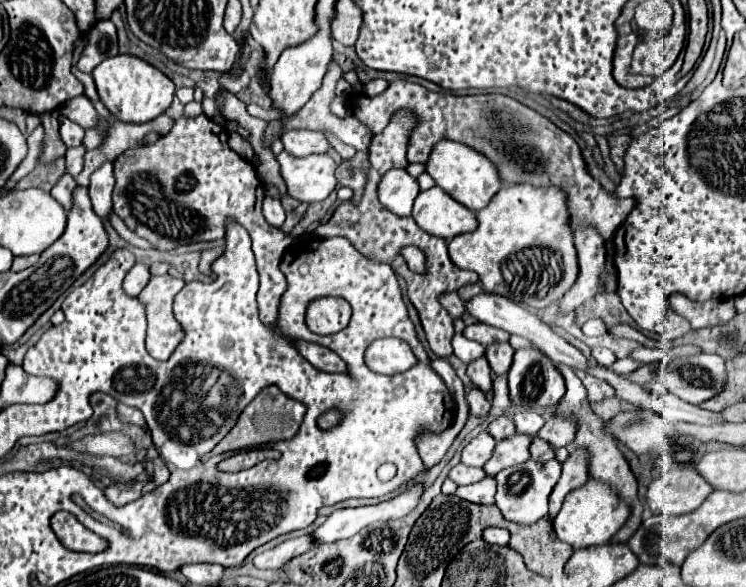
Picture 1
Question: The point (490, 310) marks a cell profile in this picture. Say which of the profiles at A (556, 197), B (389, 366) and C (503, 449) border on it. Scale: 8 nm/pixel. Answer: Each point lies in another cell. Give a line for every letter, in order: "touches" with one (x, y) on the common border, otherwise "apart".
A: touches (506, 298)
B: apart
C: apart

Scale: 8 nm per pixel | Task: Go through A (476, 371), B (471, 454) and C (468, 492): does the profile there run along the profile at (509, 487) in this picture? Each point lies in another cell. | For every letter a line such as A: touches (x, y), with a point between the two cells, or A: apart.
A: apart
B: apart
C: touches (496, 490)

